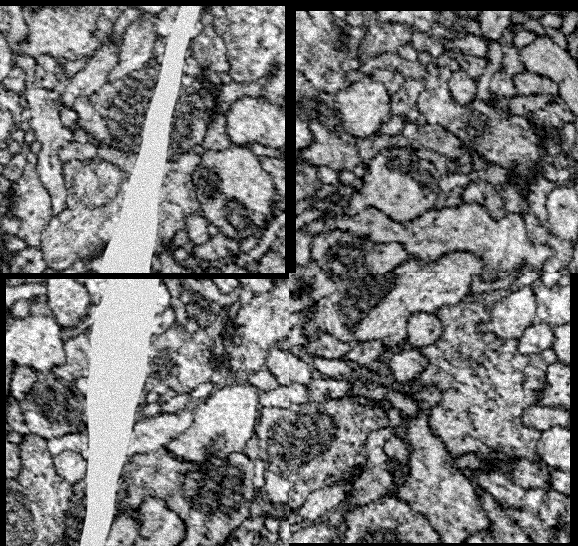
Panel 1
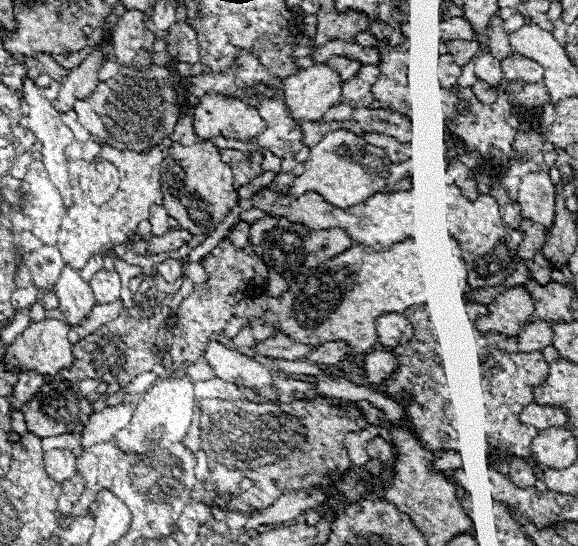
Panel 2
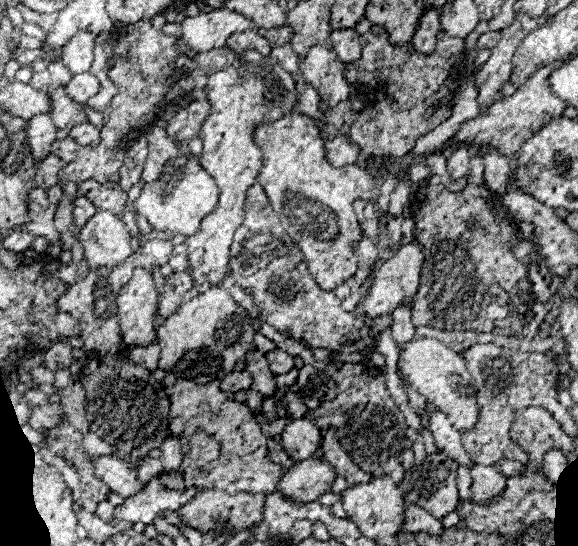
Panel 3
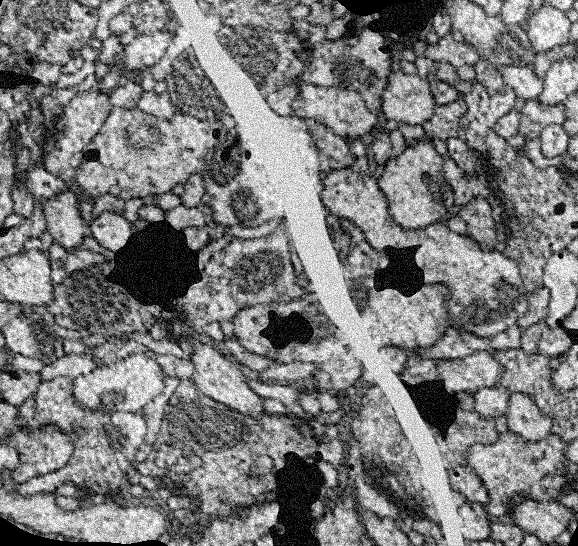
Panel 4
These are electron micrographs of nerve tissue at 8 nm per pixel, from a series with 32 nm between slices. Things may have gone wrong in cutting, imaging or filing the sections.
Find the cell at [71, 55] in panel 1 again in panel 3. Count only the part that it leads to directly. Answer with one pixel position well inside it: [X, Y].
[41, 502]

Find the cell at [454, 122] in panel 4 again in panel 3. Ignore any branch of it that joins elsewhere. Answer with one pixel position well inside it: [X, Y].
[105, 196]

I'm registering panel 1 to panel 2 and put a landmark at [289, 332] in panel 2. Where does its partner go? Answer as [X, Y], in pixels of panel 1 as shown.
[331, 331]

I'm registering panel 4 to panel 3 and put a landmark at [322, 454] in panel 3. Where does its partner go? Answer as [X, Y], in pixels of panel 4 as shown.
[90, 248]

